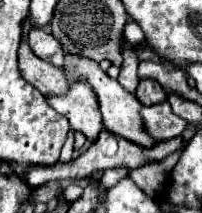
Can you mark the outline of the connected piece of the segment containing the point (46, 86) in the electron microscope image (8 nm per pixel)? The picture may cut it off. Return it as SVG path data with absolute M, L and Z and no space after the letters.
M30 18L22 22L22 42L18 50L18 70L26 82L30 82L34 88L38 88L44 96L46 94L62 94L66 90L66 74L62 74L62 68L56 68L44 60L40 60L28 46L28 32L32 30Z

